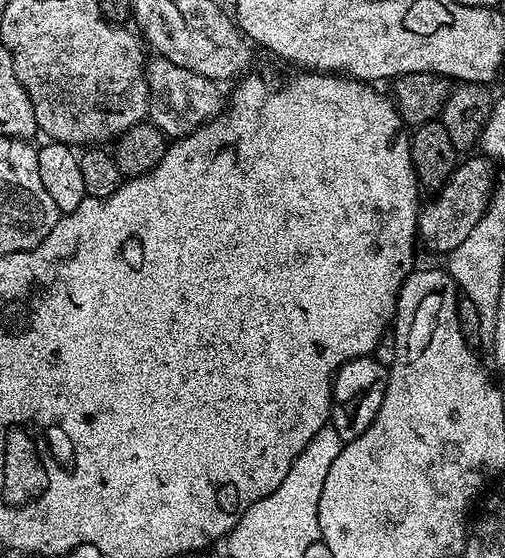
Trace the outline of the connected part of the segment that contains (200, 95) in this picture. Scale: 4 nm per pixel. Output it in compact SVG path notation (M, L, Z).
M153 57L145 64L145 76L149 86L149 113L148 122L154 123L170 140L182 139L184 135L190 135L197 127L216 119L223 110L221 103L221 91L214 80L203 77L199 73L191 73L191 69L183 69L171 61L160 57Z

